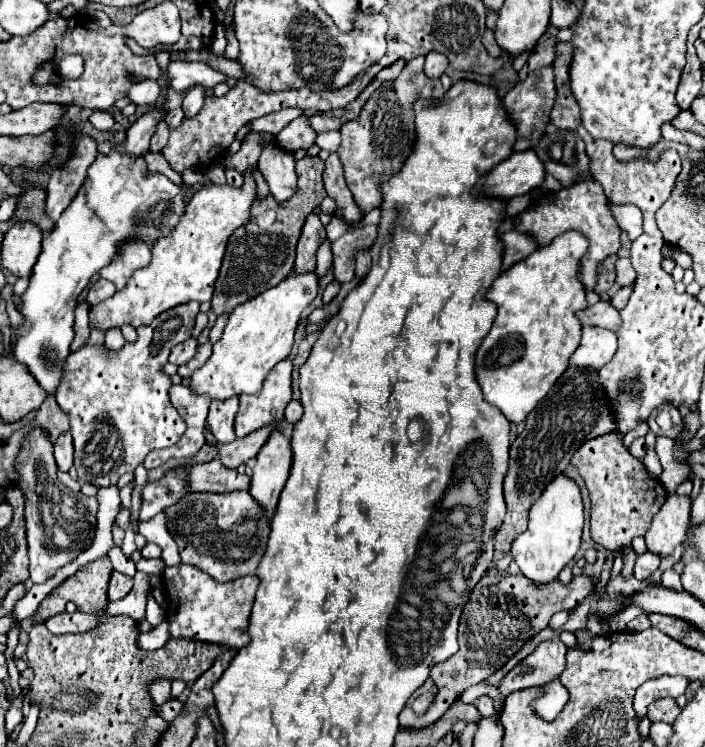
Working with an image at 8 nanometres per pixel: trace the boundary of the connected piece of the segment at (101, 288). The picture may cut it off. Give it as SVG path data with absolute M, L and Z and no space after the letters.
M100 278L96 284L92 284L92 288L90 288L86 300L88 300L90 306L96 306L96 304L100 304L100 302L112 298L114 294L116 294L116 286L112 286L112 282Z

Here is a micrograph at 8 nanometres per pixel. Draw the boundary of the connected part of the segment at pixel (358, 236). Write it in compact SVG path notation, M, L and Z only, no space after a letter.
M364 226L348 230L344 236L332 242L334 278L338 282L350 282L354 278L356 254L364 252L372 244L372 238L376 238L376 226Z

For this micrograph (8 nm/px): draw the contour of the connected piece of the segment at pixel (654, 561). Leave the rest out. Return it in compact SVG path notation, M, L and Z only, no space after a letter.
M644 552L636 560L634 576L638 580L646 580L646 578L650 578L658 570L658 566L660 566L660 556L658 554L652 554L652 552Z

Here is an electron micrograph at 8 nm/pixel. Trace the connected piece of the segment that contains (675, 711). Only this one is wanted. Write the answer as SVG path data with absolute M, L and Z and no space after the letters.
M662 698L662 700L656 700L648 706L648 716L652 722L666 722L666 724L672 724L678 714L680 714L680 706L676 704L674 698Z

